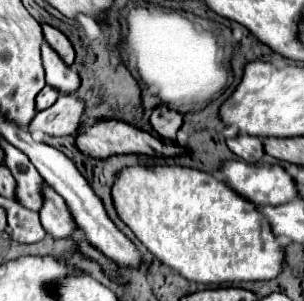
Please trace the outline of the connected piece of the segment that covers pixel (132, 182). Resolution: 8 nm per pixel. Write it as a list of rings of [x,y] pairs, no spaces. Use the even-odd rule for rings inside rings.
[[[180,165],[128,167],[112,187],[120,219],[164,265],[204,285],[270,281],[282,275],[284,247],[268,219],[226,181]]]

